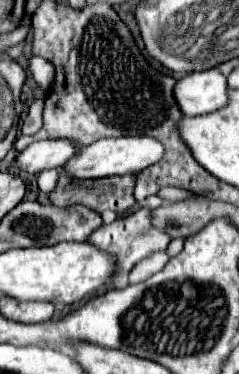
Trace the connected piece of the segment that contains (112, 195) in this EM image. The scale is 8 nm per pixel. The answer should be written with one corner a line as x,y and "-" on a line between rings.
59,172
59,184
57,190
51,194
51,202
61,208
83,204
95,212
113,210
117,214
123,214
135,204
133,180
133,174
95,180
73,180
69,174

